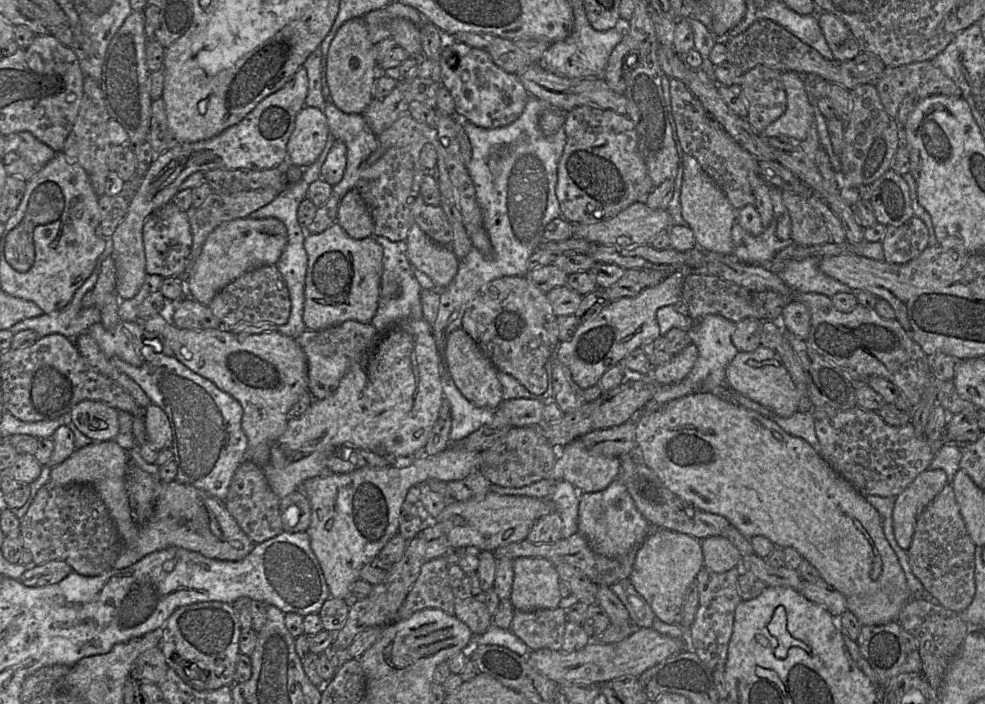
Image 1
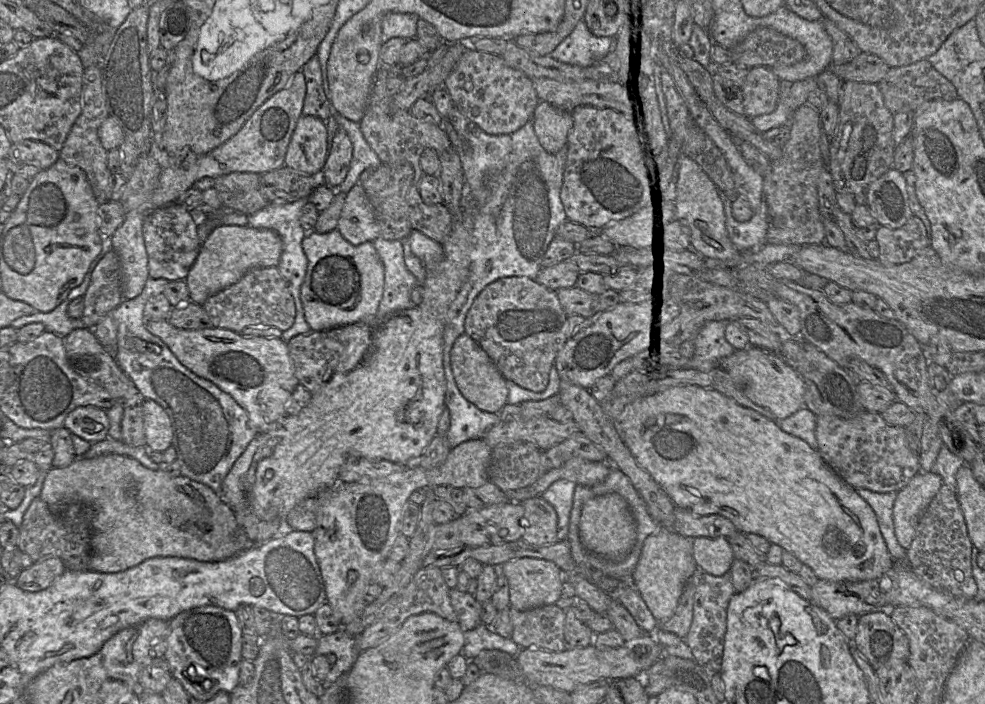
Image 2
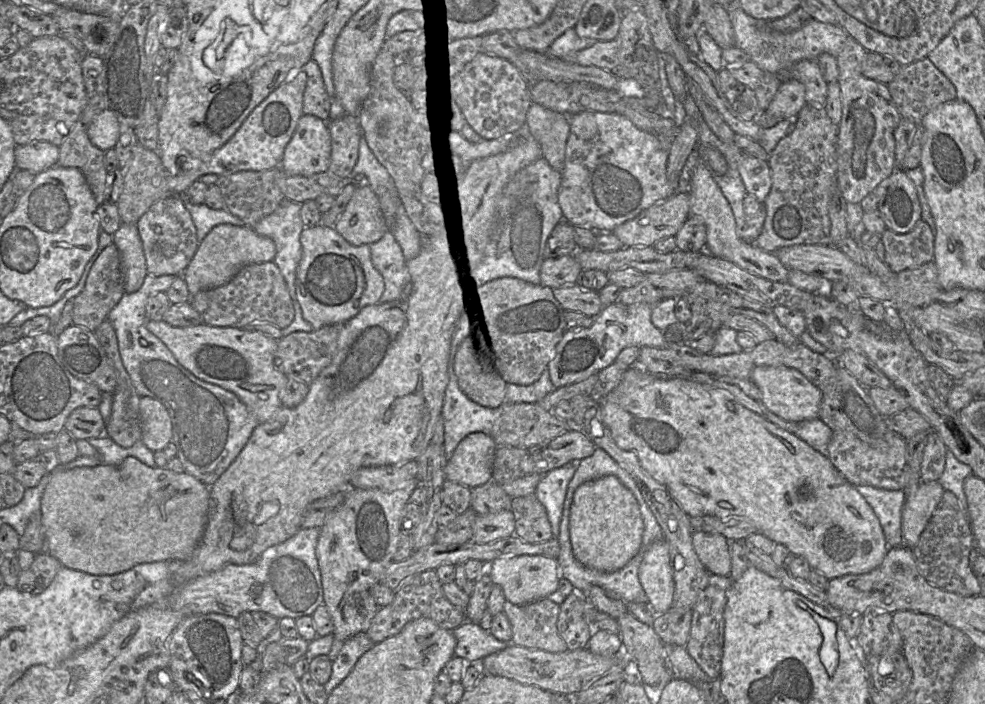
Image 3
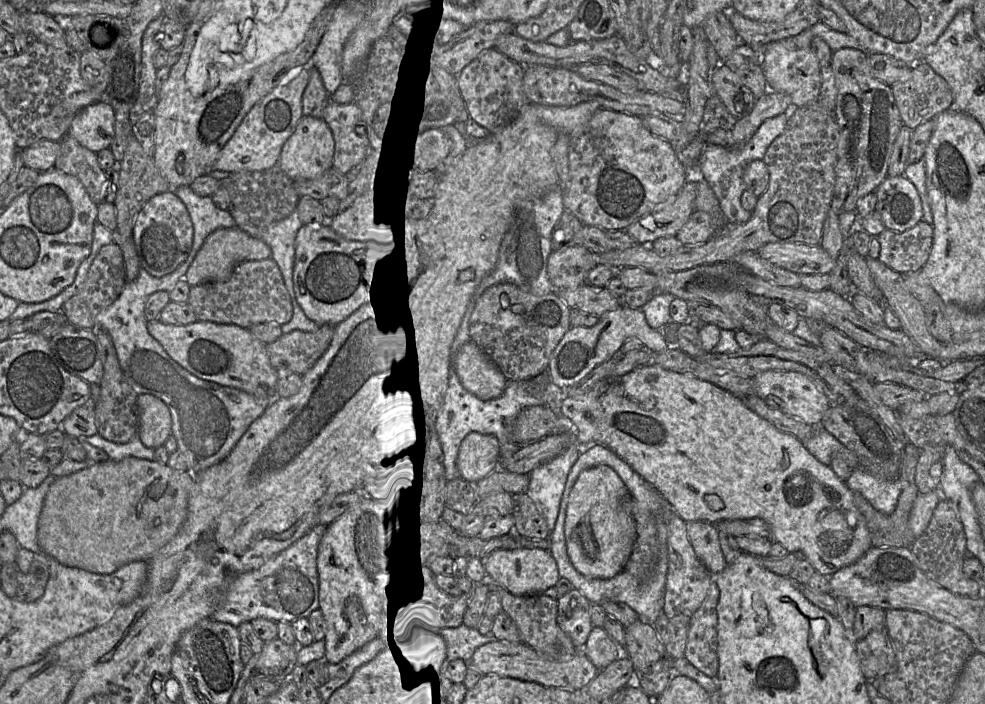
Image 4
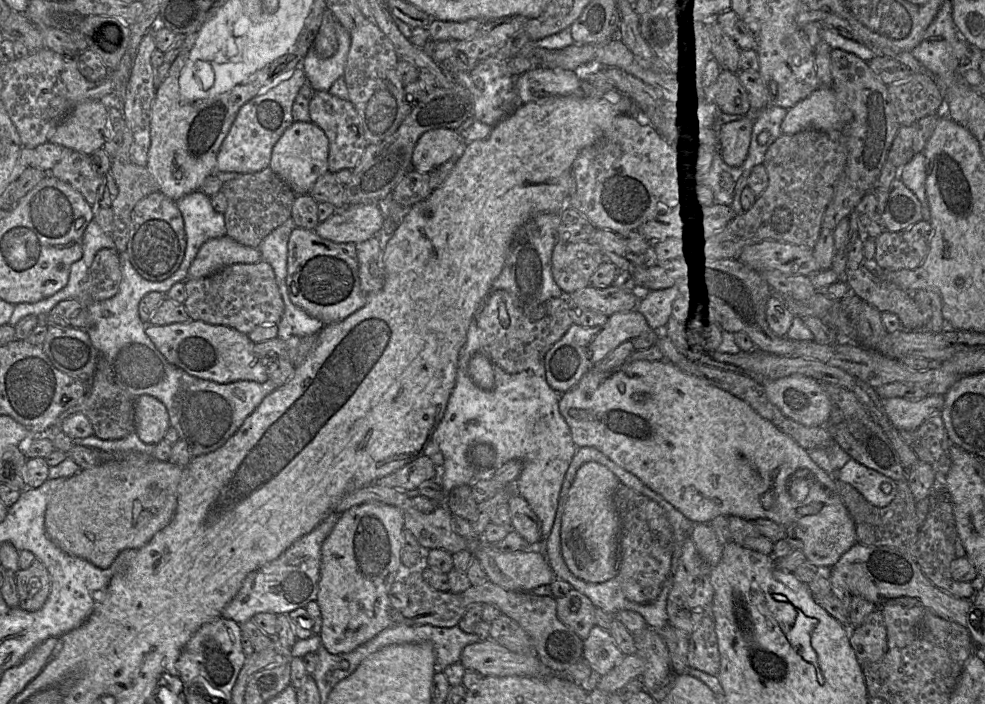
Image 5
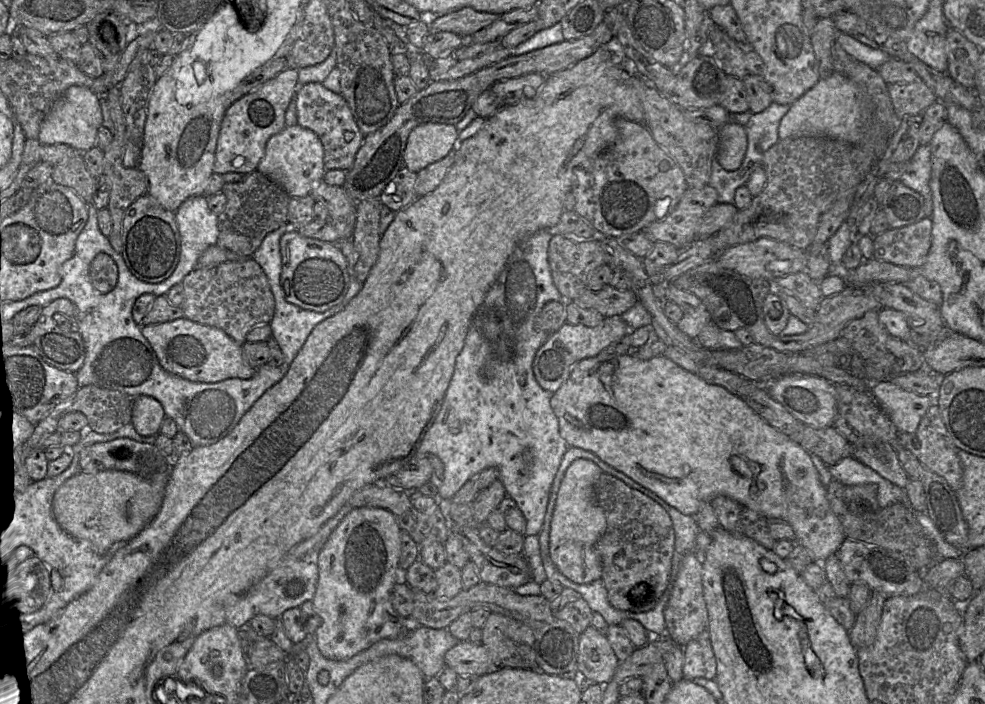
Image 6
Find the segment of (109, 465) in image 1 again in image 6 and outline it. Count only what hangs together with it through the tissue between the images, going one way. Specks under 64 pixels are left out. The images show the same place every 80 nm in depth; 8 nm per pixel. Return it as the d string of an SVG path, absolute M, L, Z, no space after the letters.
M105 470L95 475L78 473L66 481L54 494L52 515L59 527L77 540L85 540L99 555L109 552L113 544L136 537L158 514L169 472L145 480L118 470Z

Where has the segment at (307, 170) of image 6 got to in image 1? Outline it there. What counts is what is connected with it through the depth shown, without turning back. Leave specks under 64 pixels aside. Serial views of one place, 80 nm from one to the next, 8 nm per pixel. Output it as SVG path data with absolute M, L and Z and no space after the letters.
M304 106L296 116L295 128L287 144L287 162L301 169L315 163L326 146L329 132L327 119L323 111Z

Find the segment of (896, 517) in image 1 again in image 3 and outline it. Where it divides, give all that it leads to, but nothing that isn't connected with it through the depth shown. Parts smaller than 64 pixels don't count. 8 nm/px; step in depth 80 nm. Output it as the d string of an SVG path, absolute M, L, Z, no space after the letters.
M939 481L920 482L914 495L909 495L904 503L901 516L903 544L909 549L918 543L941 496L943 487Z

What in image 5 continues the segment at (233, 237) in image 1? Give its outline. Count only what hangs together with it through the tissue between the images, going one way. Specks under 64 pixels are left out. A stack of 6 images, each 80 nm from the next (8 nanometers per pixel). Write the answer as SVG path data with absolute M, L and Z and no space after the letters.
M223 236L210 239L199 249L188 271L188 279L211 276L233 264L252 264L262 261L258 248L242 245Z

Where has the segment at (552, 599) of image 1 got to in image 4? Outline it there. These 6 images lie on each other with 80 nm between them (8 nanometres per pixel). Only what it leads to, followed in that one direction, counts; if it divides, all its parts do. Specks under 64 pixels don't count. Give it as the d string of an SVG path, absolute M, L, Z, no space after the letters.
M544 549L495 550L481 560L486 572L486 581L517 596L543 594L548 588L555 587L560 579L556 561L550 552Z

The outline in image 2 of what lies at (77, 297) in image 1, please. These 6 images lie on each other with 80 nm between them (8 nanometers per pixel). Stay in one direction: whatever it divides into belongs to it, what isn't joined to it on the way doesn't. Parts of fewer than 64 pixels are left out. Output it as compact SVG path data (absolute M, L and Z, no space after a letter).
M103 236L102 251L91 263L83 282L78 289L72 289L67 298L50 312L35 312L30 315L21 316L12 321L11 326L20 329L30 323L42 323L45 331L53 332L61 337L66 337L74 329L87 328L85 323L79 319L73 319L68 315L69 304L77 297L84 296L91 282L93 271L100 260L113 249L111 236Z

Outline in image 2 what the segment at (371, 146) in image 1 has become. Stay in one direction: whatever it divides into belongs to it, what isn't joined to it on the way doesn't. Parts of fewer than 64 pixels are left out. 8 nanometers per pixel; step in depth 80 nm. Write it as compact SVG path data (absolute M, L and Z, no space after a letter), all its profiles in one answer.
M332 110L332 116L335 118L338 127L347 133L353 147L348 173L335 191L347 194L353 186L359 183L361 173L364 170L378 168L382 162L364 138L359 122L351 121L334 110Z

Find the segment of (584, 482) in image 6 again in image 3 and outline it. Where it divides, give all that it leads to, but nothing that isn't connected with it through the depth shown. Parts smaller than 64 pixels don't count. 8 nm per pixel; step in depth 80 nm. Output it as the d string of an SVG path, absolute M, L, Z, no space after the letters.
M604 476L576 489L570 508L569 532L573 554L584 566L602 572L623 568L640 549L643 531L638 503L617 477Z

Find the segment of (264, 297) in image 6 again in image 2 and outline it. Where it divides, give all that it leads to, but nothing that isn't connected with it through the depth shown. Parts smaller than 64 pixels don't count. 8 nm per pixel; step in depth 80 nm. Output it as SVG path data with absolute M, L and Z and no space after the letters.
M278 267L249 270L238 282L209 297L201 307L209 315L213 327L238 333L248 326L273 326L286 331L296 316L294 298Z

